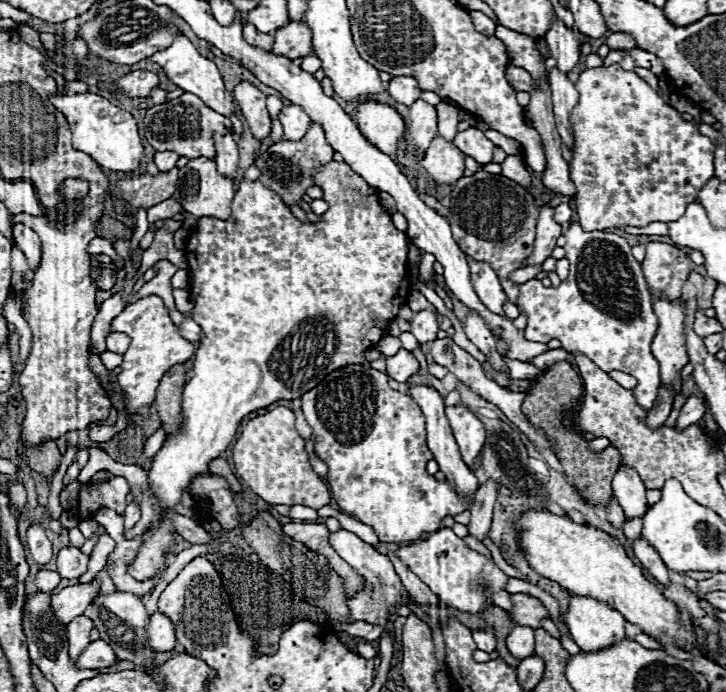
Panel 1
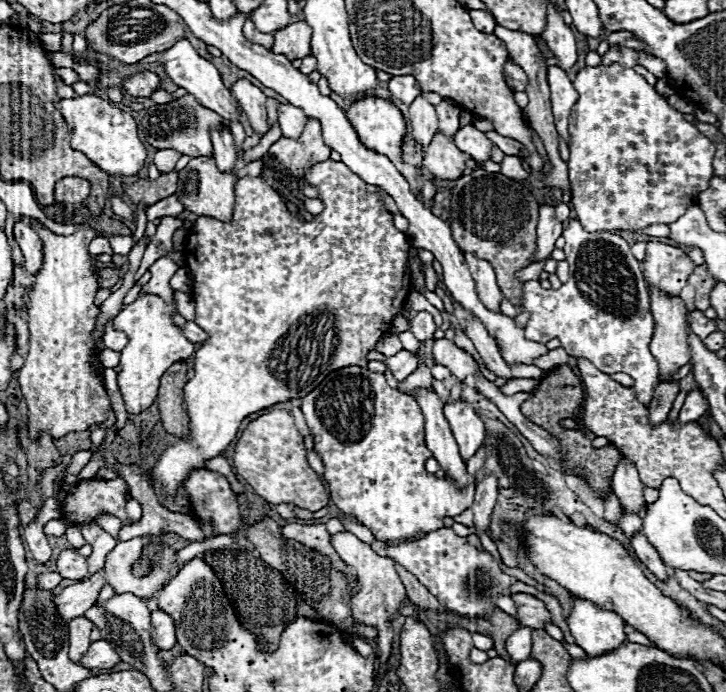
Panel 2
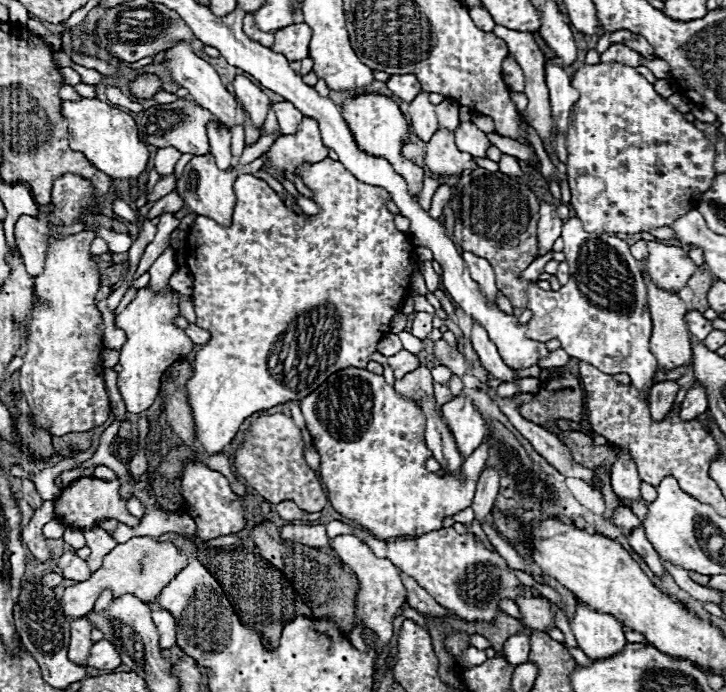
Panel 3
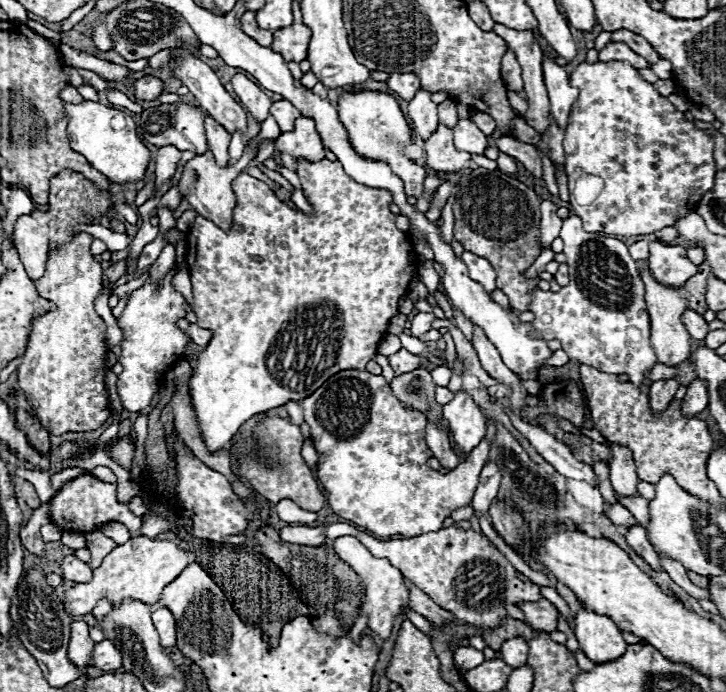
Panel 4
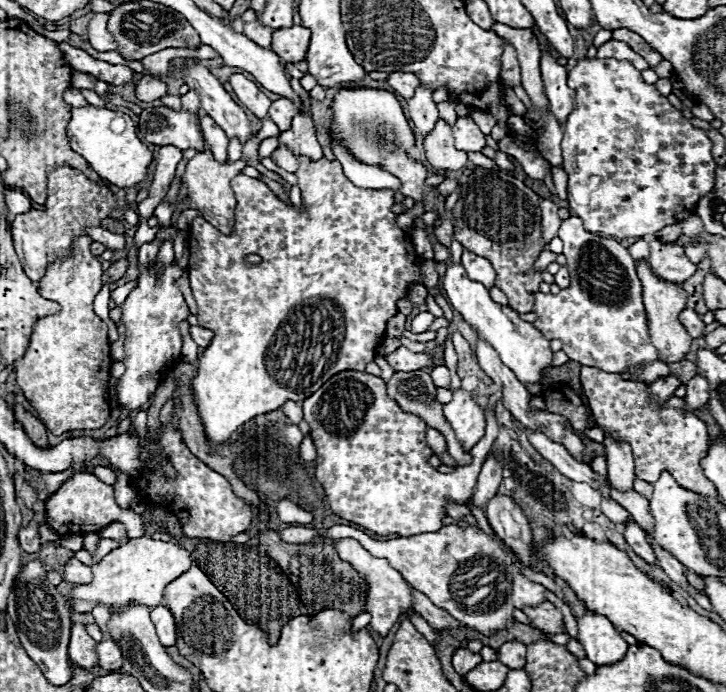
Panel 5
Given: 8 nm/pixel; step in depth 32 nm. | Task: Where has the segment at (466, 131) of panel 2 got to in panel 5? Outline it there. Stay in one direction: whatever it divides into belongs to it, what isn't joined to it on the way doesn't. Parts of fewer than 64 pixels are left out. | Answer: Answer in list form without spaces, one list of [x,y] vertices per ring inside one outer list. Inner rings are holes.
[[[458,118],[456,124],[452,126],[452,132],[454,132],[454,140],[456,140],[458,150],[482,152],[482,148],[486,146],[486,138],[478,130],[478,126],[474,124],[472,118]]]

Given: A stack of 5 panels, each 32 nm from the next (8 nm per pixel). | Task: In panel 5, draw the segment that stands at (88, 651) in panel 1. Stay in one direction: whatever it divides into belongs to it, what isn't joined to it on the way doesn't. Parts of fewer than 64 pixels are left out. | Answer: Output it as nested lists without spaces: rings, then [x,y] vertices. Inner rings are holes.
[[[110,638],[98,642],[96,660],[98,660],[98,668],[104,668],[104,670],[118,670],[124,664],[124,656],[120,654],[120,648]]]

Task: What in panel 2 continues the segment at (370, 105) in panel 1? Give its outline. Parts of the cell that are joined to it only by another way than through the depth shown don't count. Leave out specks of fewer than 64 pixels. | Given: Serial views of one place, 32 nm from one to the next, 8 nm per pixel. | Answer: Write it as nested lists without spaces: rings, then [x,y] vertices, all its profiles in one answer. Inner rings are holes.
[[[362,98],[362,100],[352,102],[352,106],[346,110],[346,116],[352,122],[352,126],[356,128],[360,140],[368,148],[372,148],[372,150],[388,156],[394,162],[394,166],[402,172],[402,176],[408,180],[410,190],[414,194],[418,194],[420,192],[420,170],[414,168],[414,166],[410,166],[410,164],[404,164],[400,160],[400,144],[402,144],[402,140],[406,136],[406,120],[400,114],[400,110],[394,104],[390,104],[390,102],[382,100],[382,98]]]

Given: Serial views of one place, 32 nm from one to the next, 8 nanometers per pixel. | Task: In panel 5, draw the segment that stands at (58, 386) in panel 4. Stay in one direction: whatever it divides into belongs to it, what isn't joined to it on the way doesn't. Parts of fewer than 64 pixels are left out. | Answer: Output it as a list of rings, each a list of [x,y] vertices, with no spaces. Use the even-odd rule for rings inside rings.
[[[78,236],[64,258],[50,262],[46,276],[38,282],[38,292],[58,302],[60,312],[36,320],[28,350],[16,362],[16,382],[52,434],[94,430],[104,426],[110,416],[108,326],[92,308],[94,296],[102,288],[102,264],[90,252],[90,244],[90,236]]]

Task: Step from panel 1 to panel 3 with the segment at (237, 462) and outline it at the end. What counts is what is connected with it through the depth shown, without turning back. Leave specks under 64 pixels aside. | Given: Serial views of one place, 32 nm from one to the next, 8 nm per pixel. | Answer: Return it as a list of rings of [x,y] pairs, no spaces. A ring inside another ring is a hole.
[[[282,412],[260,416],[246,432],[234,456],[237,473],[268,502],[296,502],[307,512],[321,511],[328,504],[326,490],[318,474],[304,460],[304,440],[294,420]]]

